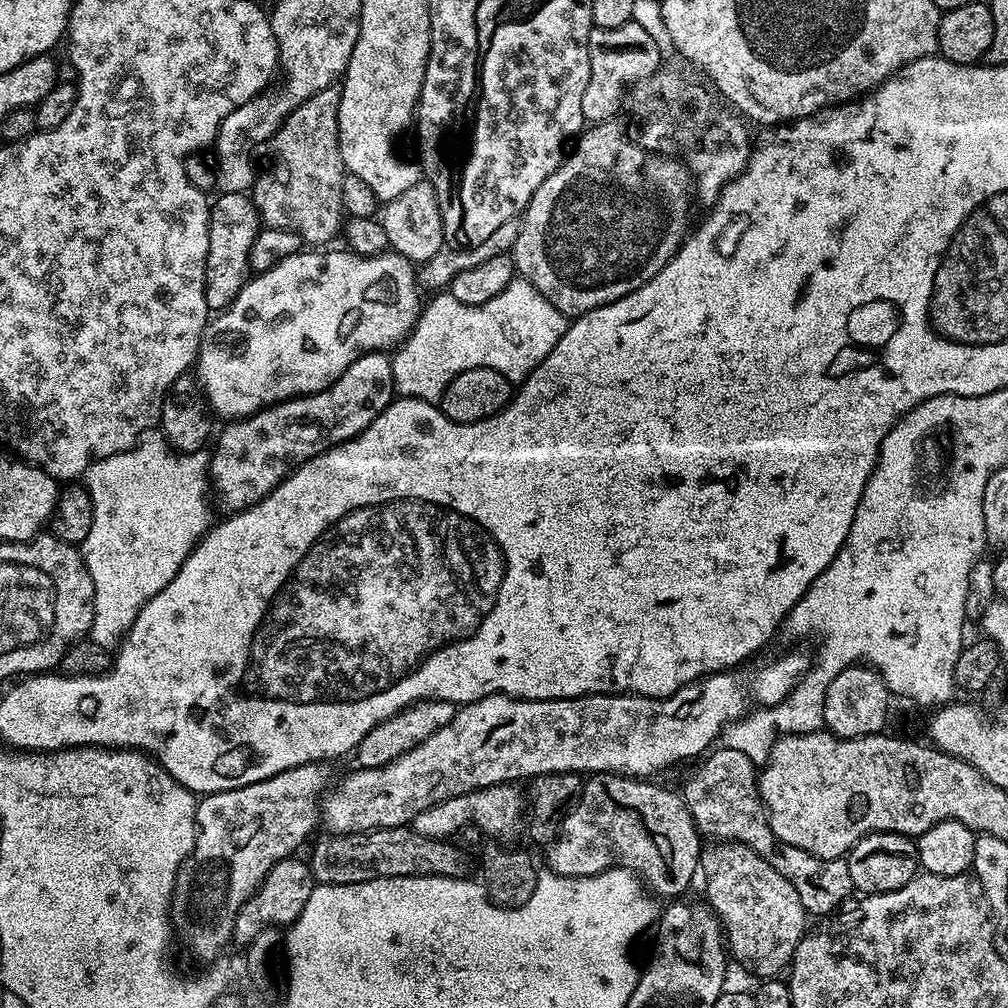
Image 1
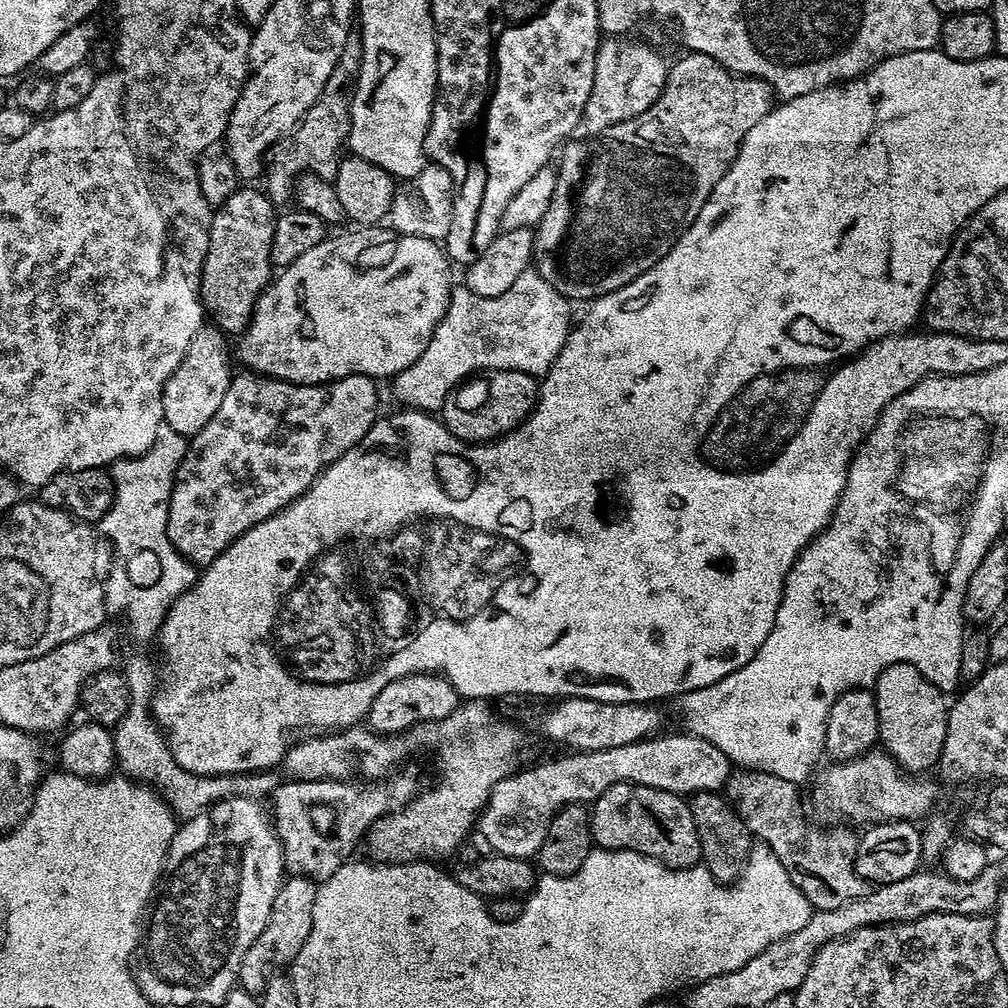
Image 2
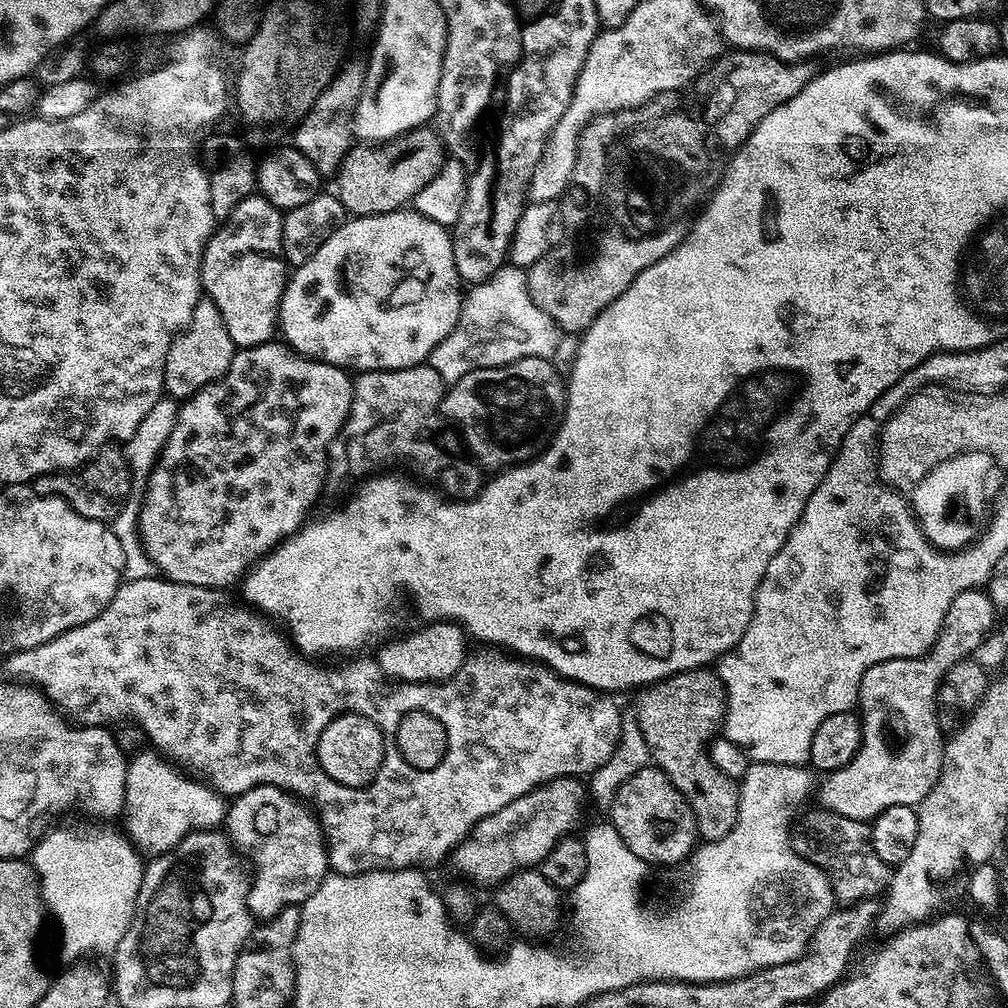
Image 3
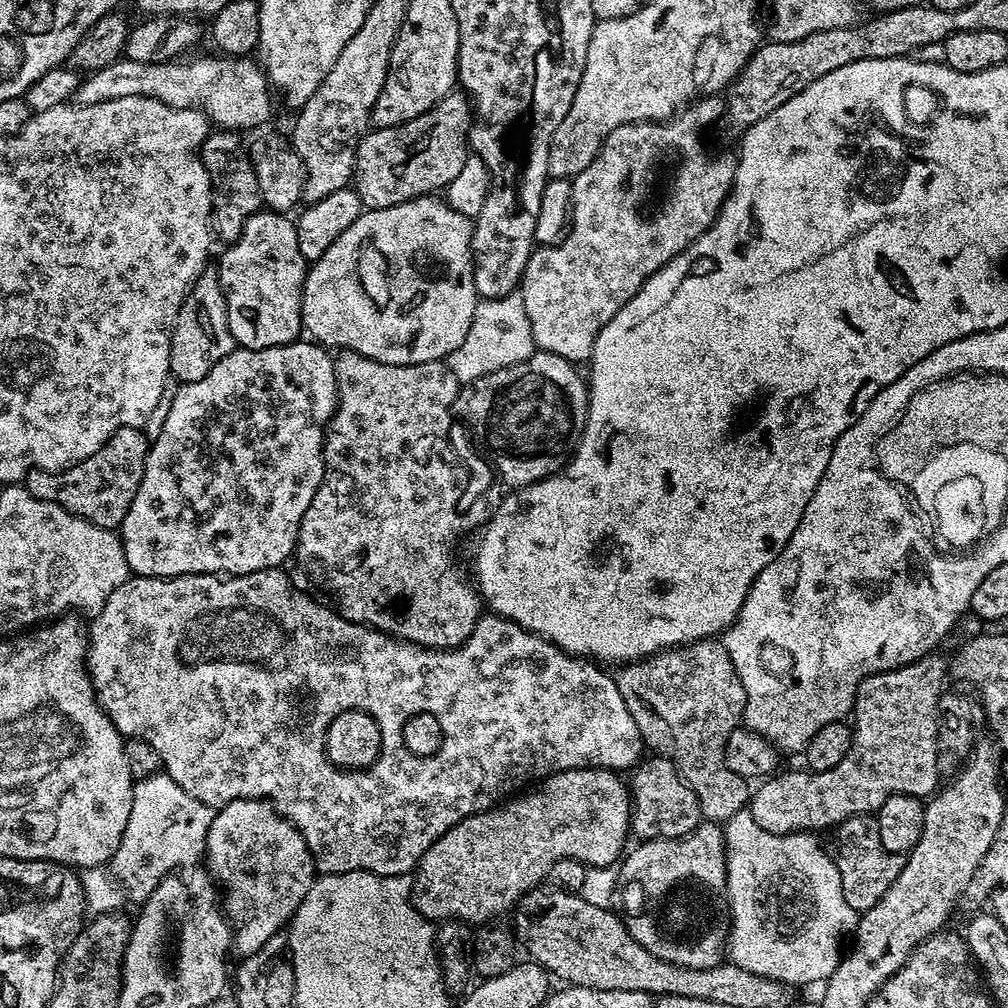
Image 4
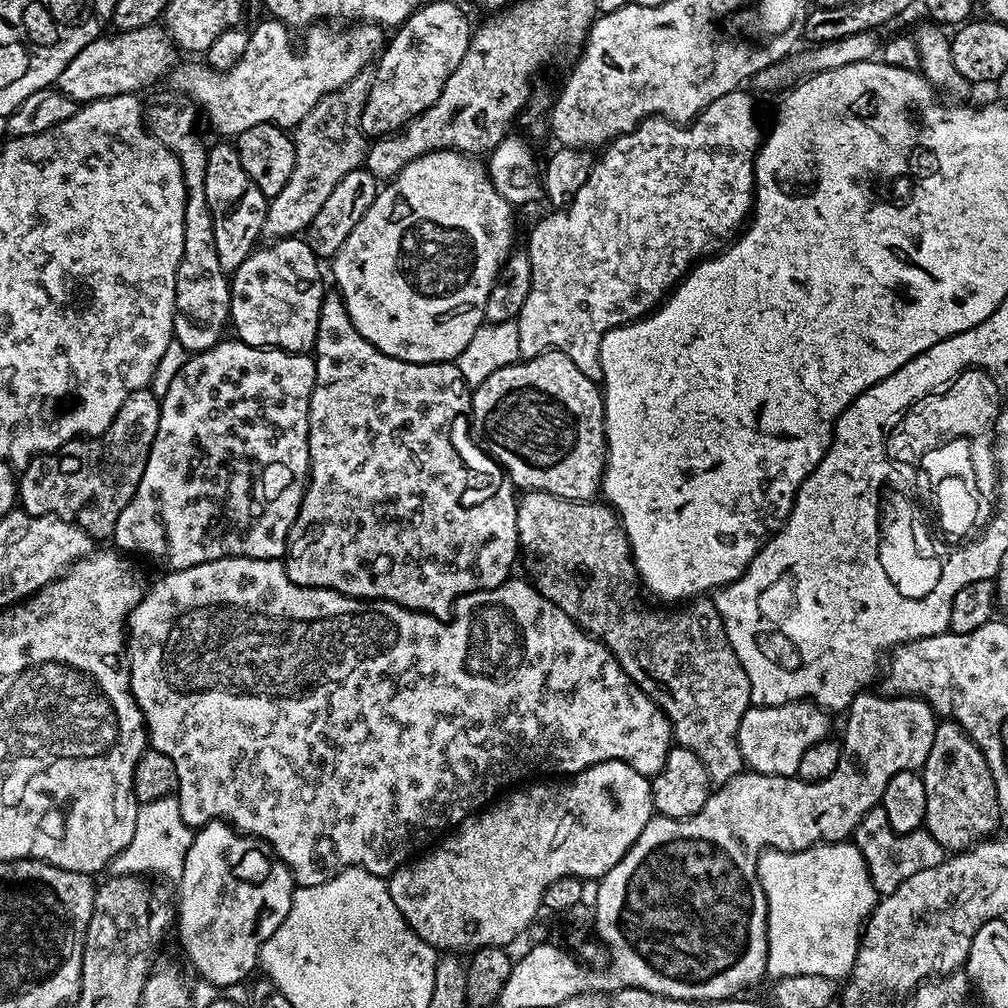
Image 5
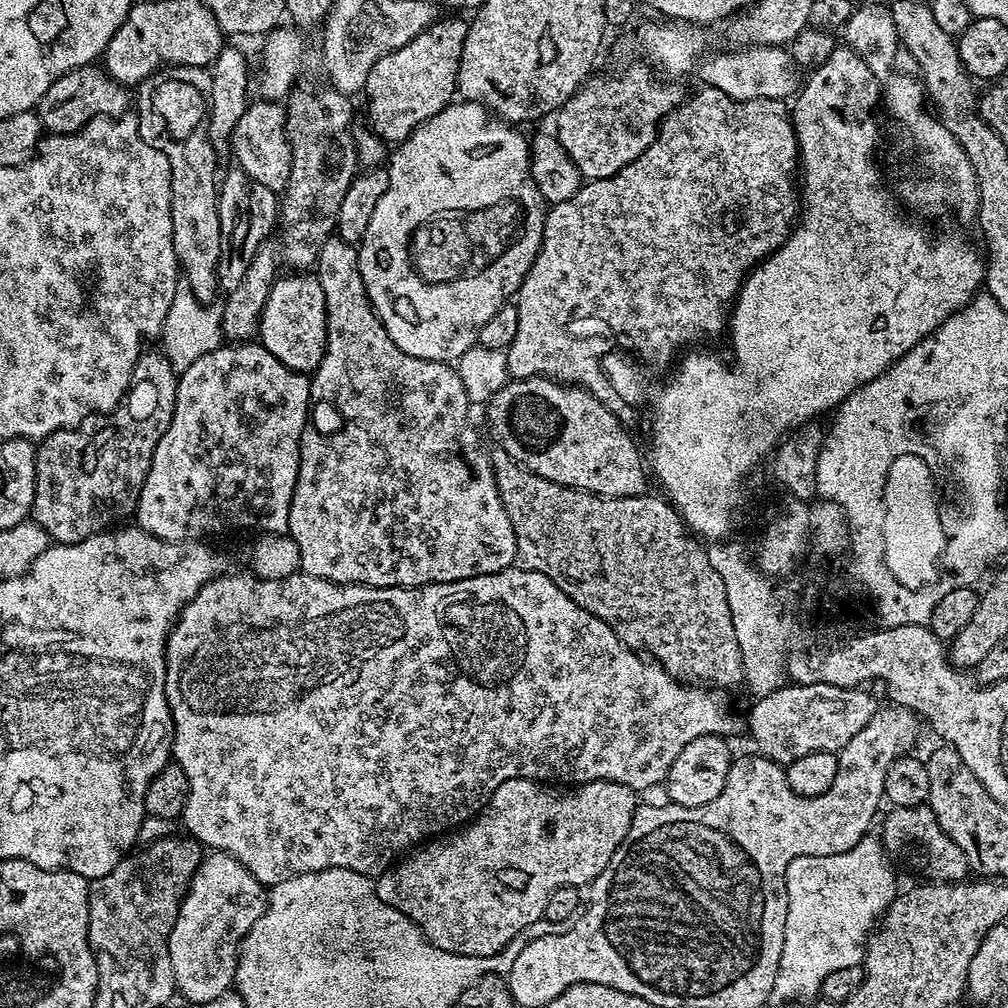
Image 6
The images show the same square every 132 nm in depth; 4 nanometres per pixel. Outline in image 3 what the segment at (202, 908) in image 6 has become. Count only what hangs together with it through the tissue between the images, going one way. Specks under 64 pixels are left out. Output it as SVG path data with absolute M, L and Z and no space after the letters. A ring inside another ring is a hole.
M259 784L235 797L226 808L226 830L233 844L245 853L252 852L250 864L254 869L254 877L248 889L248 909L257 921L266 921L283 908L302 906L308 901L310 894L318 890L324 877L329 875L328 845L317 813L305 801L282 788Z

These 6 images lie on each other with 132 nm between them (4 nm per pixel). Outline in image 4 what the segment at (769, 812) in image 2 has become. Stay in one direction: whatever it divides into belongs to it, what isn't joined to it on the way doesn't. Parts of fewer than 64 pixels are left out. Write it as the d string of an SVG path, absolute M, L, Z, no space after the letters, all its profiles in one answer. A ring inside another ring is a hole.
M861 814L848 816L841 824L831 829L832 836L826 840L826 851L834 866L838 866L838 874L842 878L842 894L846 894L846 902L857 914L870 910L894 886L898 874L902 874L905 857L899 852L887 852L882 846L882 838L878 834L878 822L875 815Z

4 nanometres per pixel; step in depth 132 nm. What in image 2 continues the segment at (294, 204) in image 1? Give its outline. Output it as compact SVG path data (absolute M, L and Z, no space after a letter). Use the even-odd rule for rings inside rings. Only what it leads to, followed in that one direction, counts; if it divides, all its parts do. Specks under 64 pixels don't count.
M353 30L348 33L346 46L342 46L342 54L338 54L338 62L334 62L334 70L330 70L330 78L326 78L326 86L322 86L322 94L318 94L314 106L310 106L310 110L306 110L296 127L277 140L270 149L270 159L266 164L266 195L273 205L284 206L293 199L296 179L305 172L313 172L323 180L335 181L342 153L346 148L352 99L361 70L362 38L359 31Z

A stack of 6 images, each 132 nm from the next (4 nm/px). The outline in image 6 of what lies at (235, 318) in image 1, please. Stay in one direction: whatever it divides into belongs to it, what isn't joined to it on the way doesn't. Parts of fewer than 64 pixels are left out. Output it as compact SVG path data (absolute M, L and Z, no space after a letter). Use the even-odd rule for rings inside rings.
M453 102L443 108L434 118L415 128L411 136L395 149L392 156L392 165L387 165L388 189L382 198L378 198L378 206L374 206L374 214L370 214L370 226L366 226L366 234L360 239L356 261L360 267L360 277L366 288L372 311L382 322L386 334L406 354L423 360L455 361L473 347L478 338L478 330L498 314L498 310L509 303L520 291L520 283L526 278L530 266L540 249L546 202L536 189L530 171L530 150L526 140L519 136L519 131L509 130L503 123L492 124L493 117L482 104L471 102Z

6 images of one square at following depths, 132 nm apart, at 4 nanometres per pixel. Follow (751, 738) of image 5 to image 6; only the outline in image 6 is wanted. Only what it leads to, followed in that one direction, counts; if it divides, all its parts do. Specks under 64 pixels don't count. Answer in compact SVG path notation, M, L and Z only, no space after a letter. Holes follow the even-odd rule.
M786 684L759 697L750 712L750 732L761 755L786 766L806 754L839 753L866 726L880 707L869 689L829 684Z

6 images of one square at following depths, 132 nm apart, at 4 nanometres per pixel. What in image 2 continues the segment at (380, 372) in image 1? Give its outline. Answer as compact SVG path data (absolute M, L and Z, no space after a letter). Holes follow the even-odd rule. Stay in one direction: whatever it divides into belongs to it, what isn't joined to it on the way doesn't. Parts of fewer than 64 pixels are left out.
M244 370L233 375L230 386L226 394L222 397L222 406L198 430L196 436L187 441L184 449L184 460L180 464L180 469L176 471L176 481L170 494L170 506L168 507L168 537L173 546L182 554L185 560L190 561L193 566L207 566L218 558L232 543L246 530L258 526L266 518L281 512L288 504L293 504L298 497L320 476L325 468L330 467L346 450L350 450L363 438L370 430L370 426L378 419L376 412L376 384L377 381L371 376L347 376L341 380L332 380L328 384L291 384L285 380L274 380L266 376L259 375L251 370Z

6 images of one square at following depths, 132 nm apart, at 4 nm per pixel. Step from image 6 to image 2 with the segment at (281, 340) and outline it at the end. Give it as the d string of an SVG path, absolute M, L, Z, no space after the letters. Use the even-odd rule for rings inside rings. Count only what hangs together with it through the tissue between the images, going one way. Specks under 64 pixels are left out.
M256 186L237 187L221 208L212 214L210 238L200 279L200 301L211 323L225 334L243 333L252 321L252 312L274 276L270 242L274 238L277 209Z

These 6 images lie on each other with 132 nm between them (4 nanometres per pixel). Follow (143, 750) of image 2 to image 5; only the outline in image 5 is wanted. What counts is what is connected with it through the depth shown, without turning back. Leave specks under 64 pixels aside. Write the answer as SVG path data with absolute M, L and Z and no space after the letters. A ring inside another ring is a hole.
M175 795L158 798L158 802L146 802L136 809L134 838L118 855L112 859L112 876L139 876L153 878L161 876L164 880L179 881L182 866L186 862L186 850L192 845L192 829L182 818L180 801Z

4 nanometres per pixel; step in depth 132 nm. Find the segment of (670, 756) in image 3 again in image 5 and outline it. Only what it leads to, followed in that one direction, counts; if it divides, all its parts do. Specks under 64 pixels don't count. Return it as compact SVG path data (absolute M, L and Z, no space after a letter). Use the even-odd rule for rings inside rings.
M531 490L525 491L519 497L516 505L518 538L520 539L520 548L523 551L528 551L530 555L536 556L537 576L536 580L534 579L535 587L540 589L540 593L547 600L554 602L554 606L558 606L563 612L570 614L570 618L578 627L583 628L588 635L595 636L597 640L601 640L612 651L614 658L620 663L622 670L626 670L628 677L664 711L668 721L672 724L672 735L675 743L681 748L694 750L694 754L698 754L702 766L706 766L706 774L709 781L716 786L730 782L730 778L737 776L745 767L744 760L740 756L739 746L736 744L736 731L739 728L740 719L746 714L752 704L752 695L750 694L750 678L746 678L746 670L742 670L742 662L738 662L738 654L734 654L734 650L726 638L726 630L724 629L722 618L716 609L715 599L697 598L685 603L683 606L677 607L675 610L664 610L668 612L651 612L650 609L643 608L640 605L639 598L636 597L636 588L638 592L638 577L636 567L632 561L632 547L628 545L624 527L620 525L620 517L608 507L607 503L596 503L582 500L567 500L566 498L558 498L549 492L534 492Z

